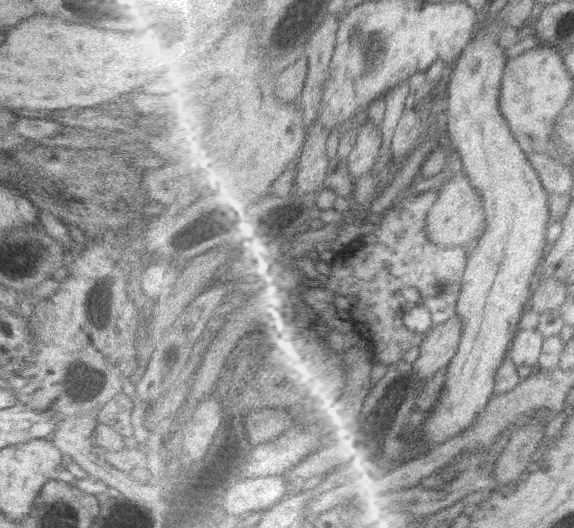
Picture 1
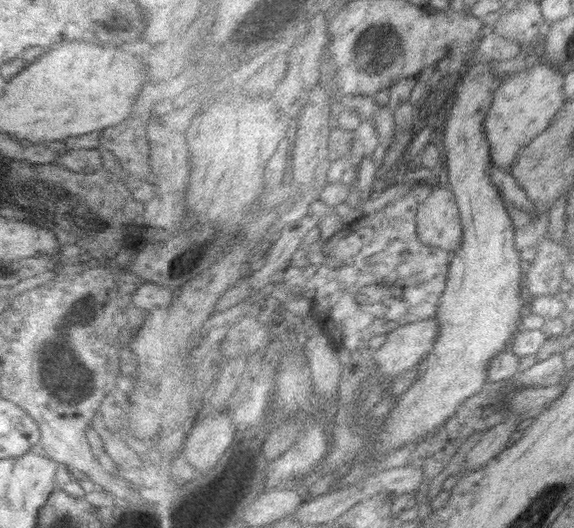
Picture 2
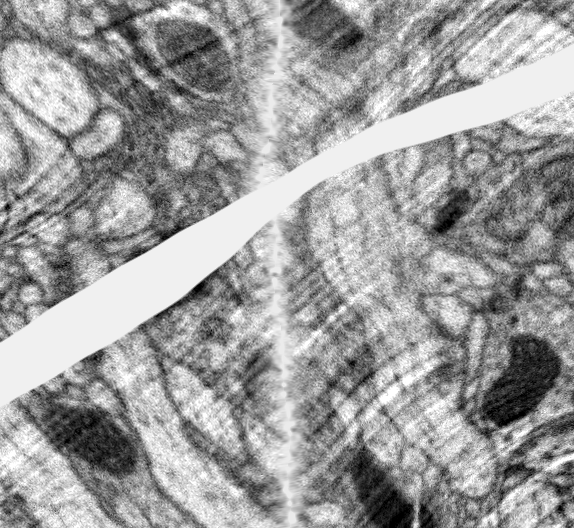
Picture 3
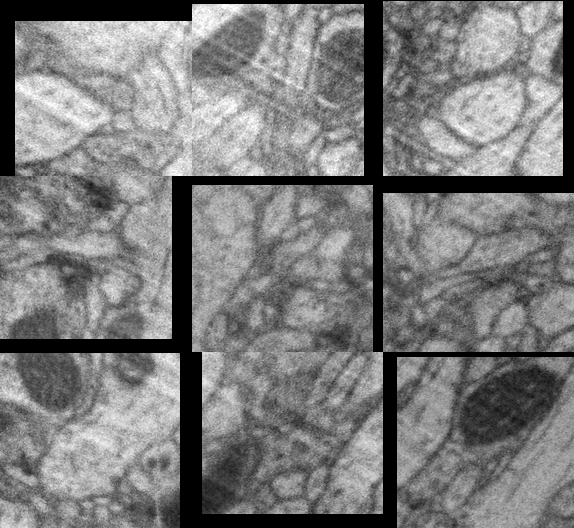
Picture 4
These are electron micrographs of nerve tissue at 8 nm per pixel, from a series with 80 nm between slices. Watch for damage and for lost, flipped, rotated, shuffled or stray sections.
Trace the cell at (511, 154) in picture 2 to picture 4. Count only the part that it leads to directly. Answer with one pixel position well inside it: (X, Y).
(482, 111)

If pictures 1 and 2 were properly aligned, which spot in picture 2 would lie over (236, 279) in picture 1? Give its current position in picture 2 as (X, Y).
(235, 303)

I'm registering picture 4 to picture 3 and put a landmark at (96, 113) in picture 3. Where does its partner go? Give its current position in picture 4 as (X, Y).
(452, 127)

